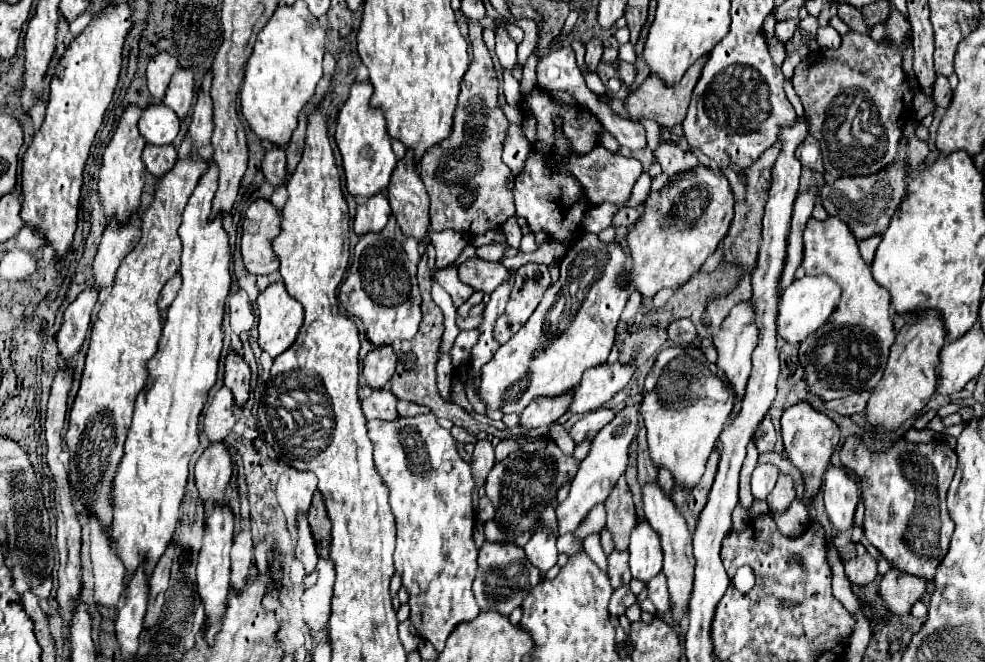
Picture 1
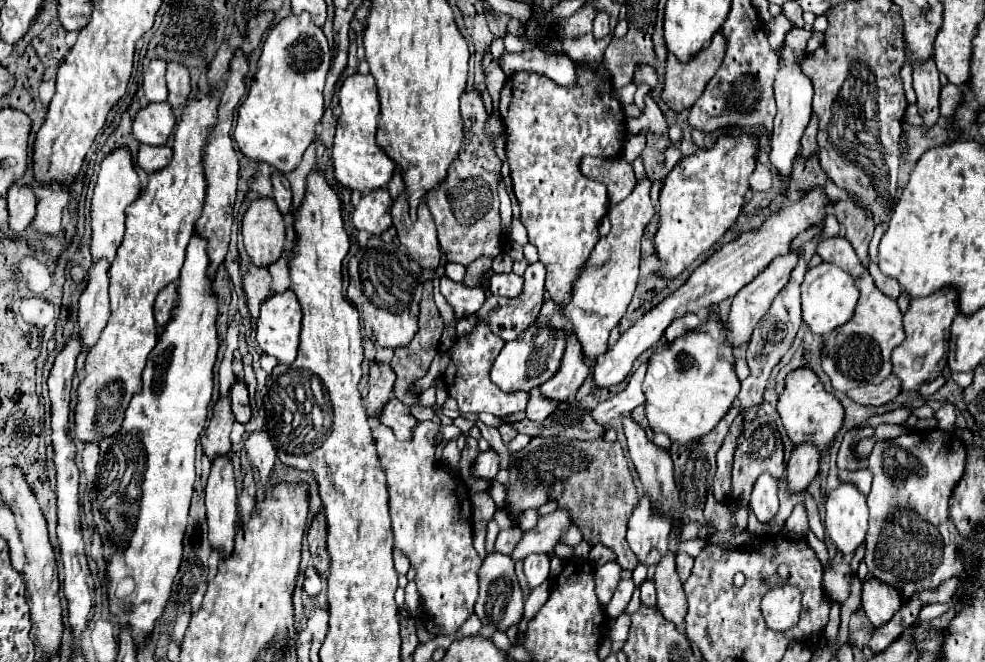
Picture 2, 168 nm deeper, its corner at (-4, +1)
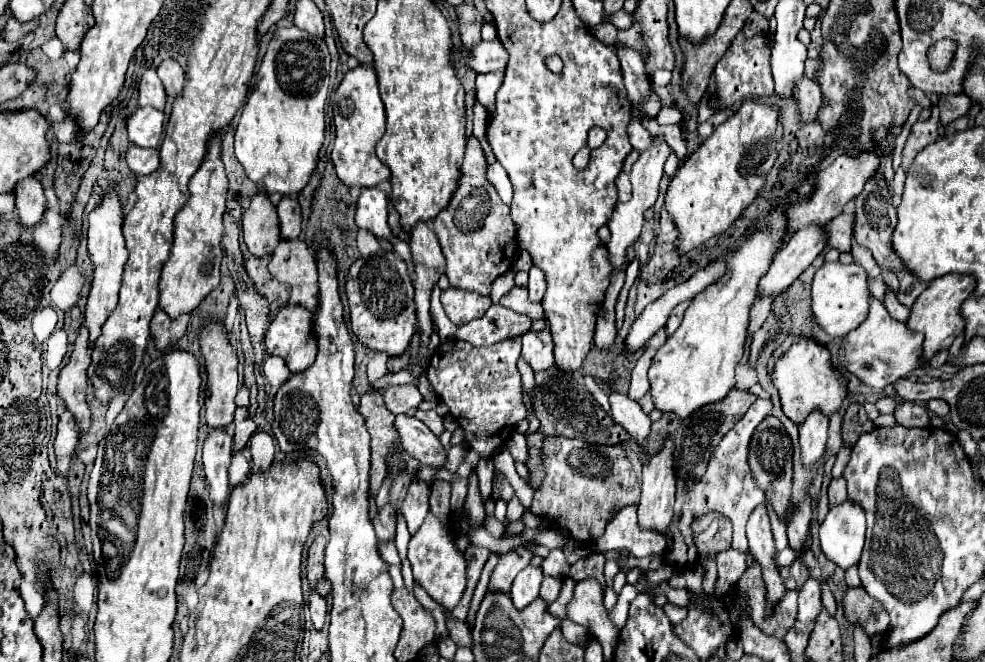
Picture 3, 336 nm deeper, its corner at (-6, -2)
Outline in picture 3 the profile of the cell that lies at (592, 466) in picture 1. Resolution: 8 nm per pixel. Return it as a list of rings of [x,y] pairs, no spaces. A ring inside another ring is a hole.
[[[519,548],[519,550],[513,550],[513,552],[499,554],[499,562],[491,572],[487,592],[509,594],[513,578],[517,576],[517,572],[521,572],[529,564],[531,558],[533,558],[533,554],[531,554],[529,548]]]

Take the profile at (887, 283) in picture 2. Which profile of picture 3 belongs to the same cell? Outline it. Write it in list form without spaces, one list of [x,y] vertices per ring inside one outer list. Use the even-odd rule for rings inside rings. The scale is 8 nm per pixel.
[[[891,290],[887,292],[887,296],[885,296],[885,302],[883,302],[883,304],[885,304],[887,312],[891,314],[891,318],[895,318],[895,320],[899,320],[899,322],[907,322],[907,318],[909,318],[911,310],[909,310],[907,306],[903,306]]]

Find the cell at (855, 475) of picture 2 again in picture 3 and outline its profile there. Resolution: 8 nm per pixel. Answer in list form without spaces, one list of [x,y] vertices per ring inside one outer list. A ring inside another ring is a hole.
[[[843,478],[831,480],[831,484],[829,484],[829,506],[835,506],[835,504],[843,504],[845,500],[847,500],[845,480],[843,480]]]

